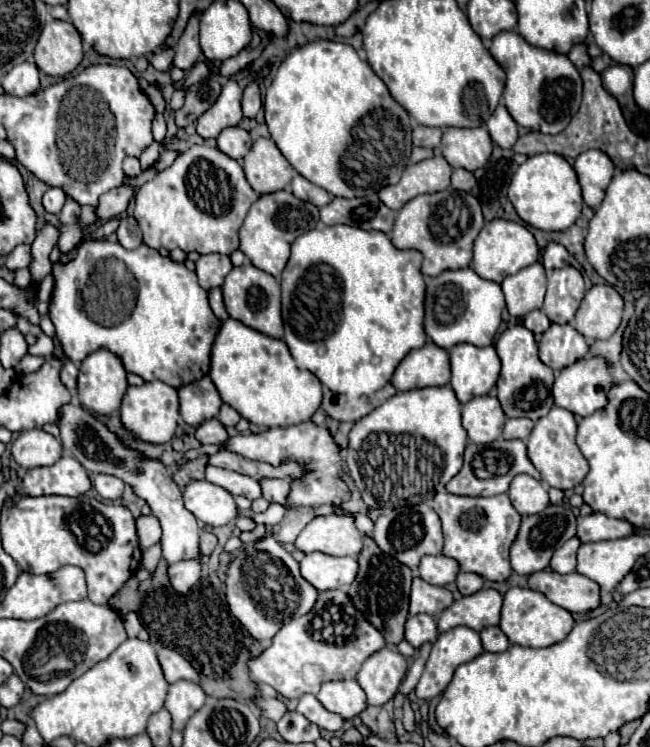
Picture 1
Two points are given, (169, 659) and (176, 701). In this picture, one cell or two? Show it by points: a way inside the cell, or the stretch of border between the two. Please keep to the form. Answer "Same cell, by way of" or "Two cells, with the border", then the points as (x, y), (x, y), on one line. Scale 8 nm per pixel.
Two cells, with the border (170, 684), (177, 683), (177, 681), (182, 680), (200, 684)

